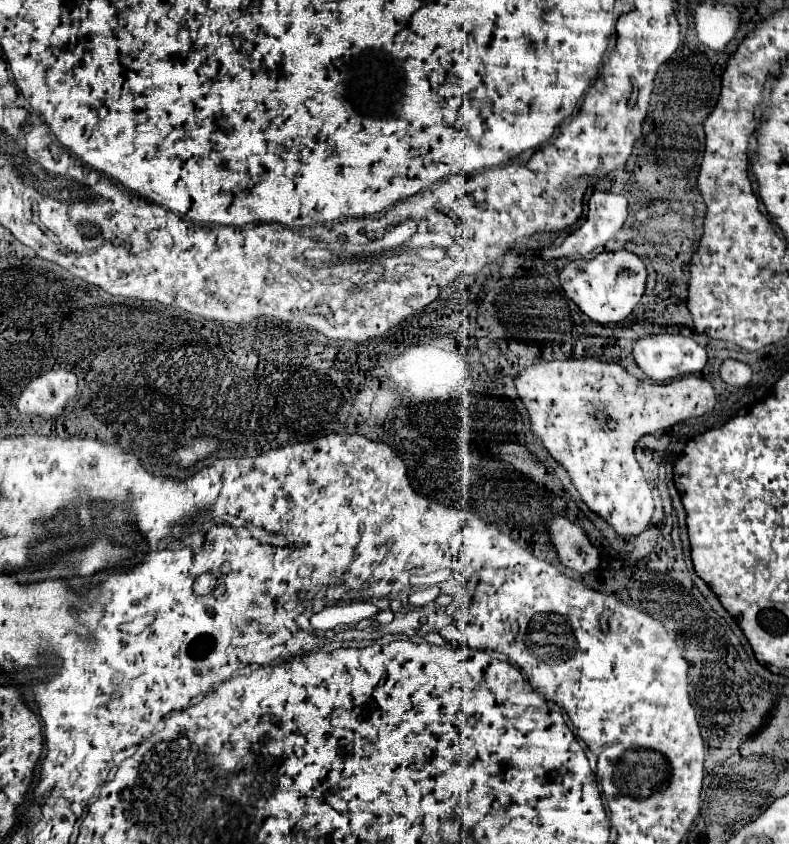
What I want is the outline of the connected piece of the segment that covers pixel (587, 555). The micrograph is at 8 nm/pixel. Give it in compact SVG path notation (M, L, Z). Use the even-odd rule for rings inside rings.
M556 517L548 521L546 529L548 539L564 567L574 569L580 575L590 575L598 567L598 549L588 541L586 533L578 525L564 517Z

